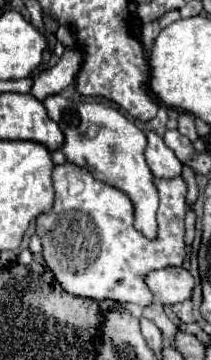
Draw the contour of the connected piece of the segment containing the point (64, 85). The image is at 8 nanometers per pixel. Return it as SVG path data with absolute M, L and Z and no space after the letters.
M69 48L61 56L61 60L53 68L41 70L37 76L33 76L31 96L37 100L43 100L51 94L59 94L67 90L69 86L75 86L75 76L79 74L79 68L83 66L85 54L81 48Z

